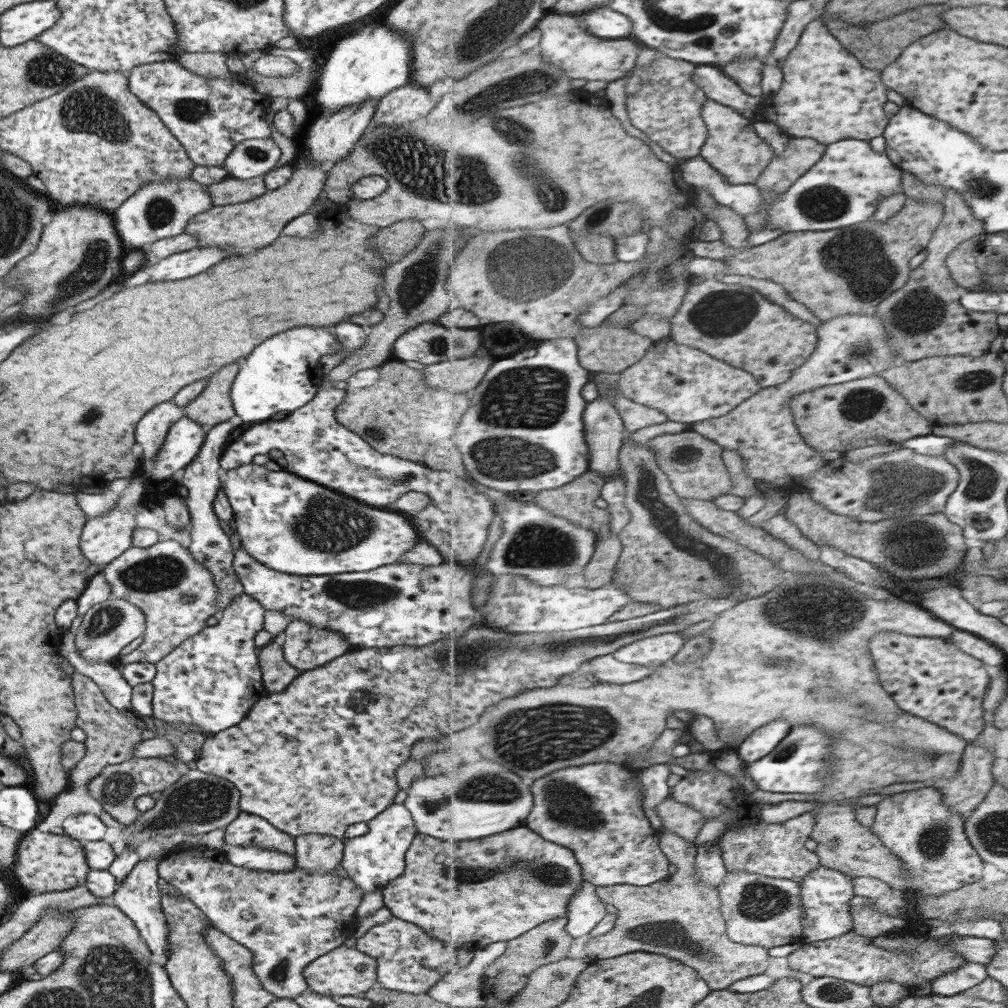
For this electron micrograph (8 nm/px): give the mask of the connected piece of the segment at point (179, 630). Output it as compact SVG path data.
M171 539L147 548L131 546L100 571L109 583L111 594L138 606L145 621L142 642L133 651L119 656L118 666L161 660L186 638L201 632L206 627L205 620L218 610L218 590L212 574L183 547Z

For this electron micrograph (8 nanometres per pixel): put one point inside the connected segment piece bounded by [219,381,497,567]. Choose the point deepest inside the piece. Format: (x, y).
(315, 446)

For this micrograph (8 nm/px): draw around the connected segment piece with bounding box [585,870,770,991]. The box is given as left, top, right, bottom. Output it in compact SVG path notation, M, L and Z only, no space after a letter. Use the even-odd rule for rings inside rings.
M678 870L650 886L595 886L595 890L604 903L615 905L618 919L615 929L588 939L585 952L593 961L639 951L662 954L695 967L712 991L729 989L750 976L763 974L769 966L770 949L736 943L729 936L718 889L699 880L694 871Z

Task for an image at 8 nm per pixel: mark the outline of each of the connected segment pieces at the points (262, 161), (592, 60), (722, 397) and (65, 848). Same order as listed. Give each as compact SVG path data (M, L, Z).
M271 137L245 139L235 145L222 166L229 177L247 180L269 172L279 160L279 148Z
M549 14L539 22L543 32L540 47L544 59L565 71L565 76L570 79L613 80L629 76L629 72L636 68L637 58L641 52L641 44L633 40L619 40L597 38L581 28L581 24L565 14Z
M666 337L653 342L635 366L619 372L617 389L637 403L663 412L669 422L695 424L727 415L762 386L753 373Z
M34 828L25 833L16 848L10 874L18 891L28 895L65 891L84 885L88 866L82 843L65 834L50 834Z

